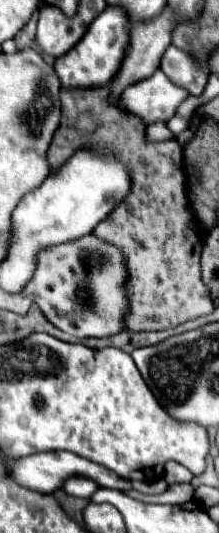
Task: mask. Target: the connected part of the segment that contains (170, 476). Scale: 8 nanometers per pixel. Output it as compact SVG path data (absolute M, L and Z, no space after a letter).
M168 462L166 464L166 472L164 472L164 480L168 484L178 484L178 482L190 482L192 474L188 468L184 468L182 464L176 462Z

